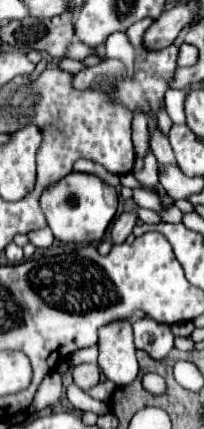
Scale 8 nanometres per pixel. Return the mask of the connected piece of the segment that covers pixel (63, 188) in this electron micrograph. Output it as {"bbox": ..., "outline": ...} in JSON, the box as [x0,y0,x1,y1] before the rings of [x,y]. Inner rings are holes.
{"bbox":[40,171,118,245],"outline":[[[72,171],[42,193],[40,207],[56,239],[64,243],[90,245],[90,243],[100,243],[110,221],[115,217],[118,208],[118,193],[114,187],[106,185],[96,175]]]}

